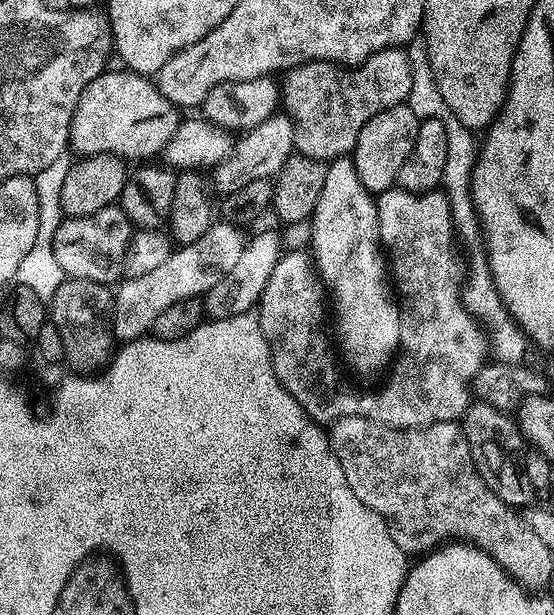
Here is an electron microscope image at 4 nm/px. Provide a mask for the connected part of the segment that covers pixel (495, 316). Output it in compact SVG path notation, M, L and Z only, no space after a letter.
M418 33L414 36L405 50L411 63L411 95L407 104L411 107L411 111L415 111L415 115L420 121L439 119L443 123L443 128L447 130L447 163L443 163L443 179L440 188L451 209L455 241L463 254L461 301L465 304L465 310L480 326L492 360L498 365L520 365L526 360L527 338L518 327L516 319L507 311L507 307L495 287L489 266L489 255L481 231L481 220L477 218L477 212L473 206L471 179L479 156L478 138L473 138L476 137L474 130L463 127L463 123L459 123L459 119L455 119L455 111L451 111L451 107L447 107L443 95L439 92L439 87L435 83L435 71L431 69L430 55L427 52L424 34Z

